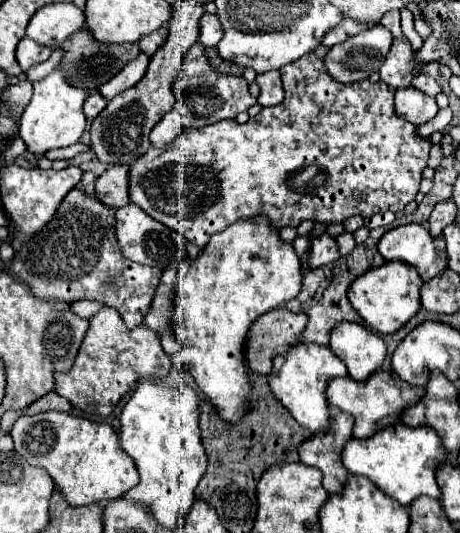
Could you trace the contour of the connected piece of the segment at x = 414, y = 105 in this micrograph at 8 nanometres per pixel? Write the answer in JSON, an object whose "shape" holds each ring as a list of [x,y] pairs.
{"shape":[[[413,85],[401,87],[395,91],[395,109],[397,115],[407,119],[413,125],[423,125],[433,119],[439,111],[435,97],[425,95],[423,91],[415,89]]]}

